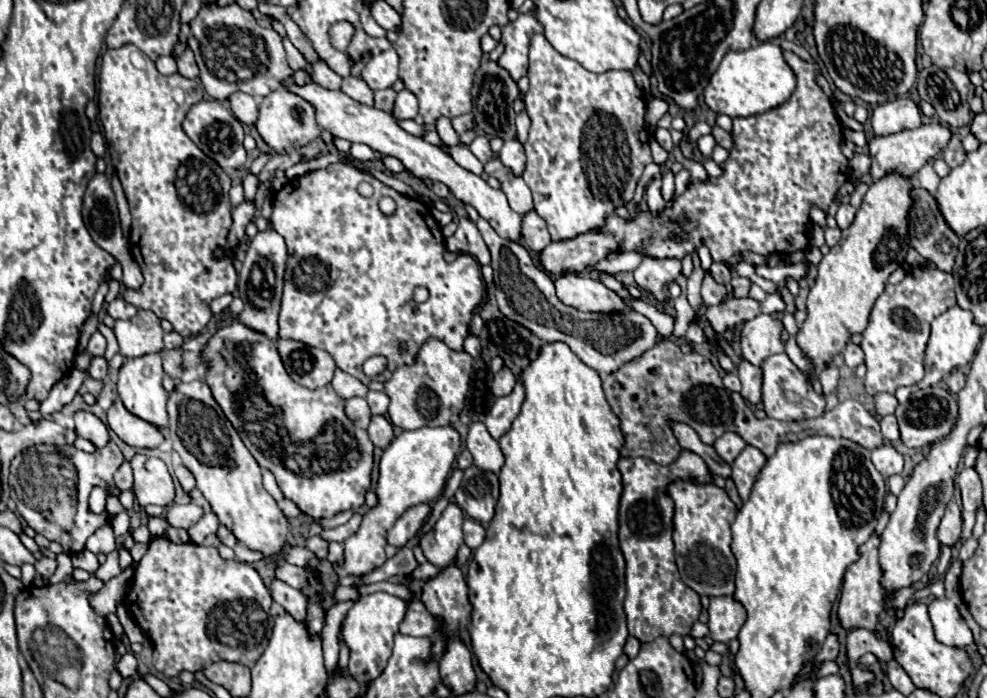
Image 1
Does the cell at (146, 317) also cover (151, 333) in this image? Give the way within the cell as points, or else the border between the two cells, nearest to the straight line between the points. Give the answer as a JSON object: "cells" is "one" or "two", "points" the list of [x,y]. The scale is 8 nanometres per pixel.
{"cells":"one","points":[[155,326]]}

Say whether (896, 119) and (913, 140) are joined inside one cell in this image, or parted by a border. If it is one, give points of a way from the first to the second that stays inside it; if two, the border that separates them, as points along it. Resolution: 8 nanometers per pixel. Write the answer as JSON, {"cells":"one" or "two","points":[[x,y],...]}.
{"cells":"two","points":[[875,135],[891,135],[892,133],[899,133],[900,131],[910,129],[914,130],[923,125]]}

